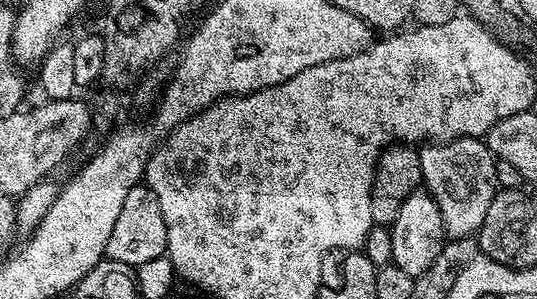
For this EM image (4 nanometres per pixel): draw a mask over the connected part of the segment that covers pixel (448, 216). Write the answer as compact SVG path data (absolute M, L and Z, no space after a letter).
M457 137L453 141L429 143L420 150L421 179L424 188L439 203L439 215L443 215L443 227L450 238L473 237L483 223L491 207L491 199L495 199L497 190L497 158L493 156L489 146L480 137Z

